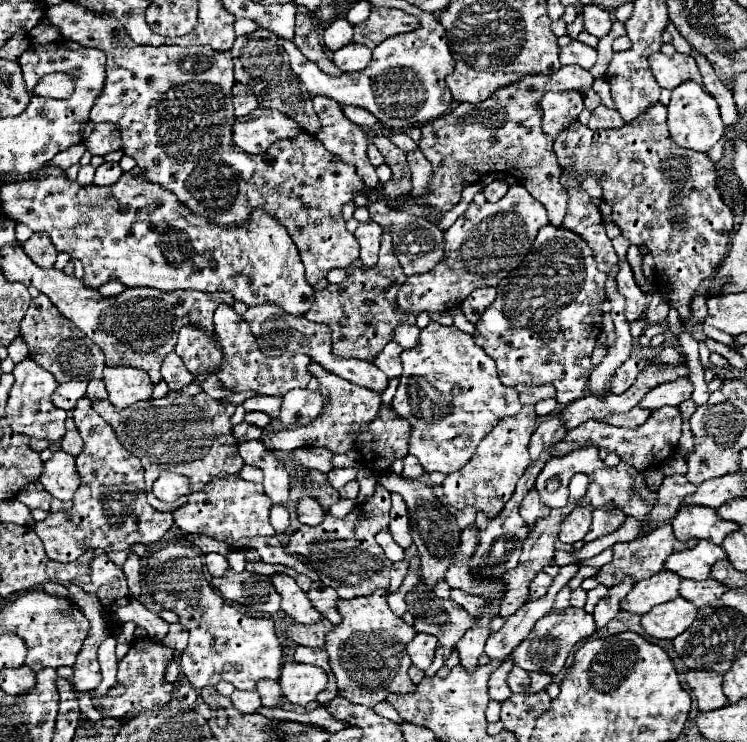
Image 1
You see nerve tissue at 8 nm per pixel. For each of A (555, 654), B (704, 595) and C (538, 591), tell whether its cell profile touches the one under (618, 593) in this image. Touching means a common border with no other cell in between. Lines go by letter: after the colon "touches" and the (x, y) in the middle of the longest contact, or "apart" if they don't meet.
A: touches (594, 621)
B: apart
C: apart

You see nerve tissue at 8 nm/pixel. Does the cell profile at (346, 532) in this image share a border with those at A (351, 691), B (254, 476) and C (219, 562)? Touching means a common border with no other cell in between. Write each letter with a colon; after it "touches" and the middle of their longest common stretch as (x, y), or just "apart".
A: touches (362, 595)
B: apart
C: apart

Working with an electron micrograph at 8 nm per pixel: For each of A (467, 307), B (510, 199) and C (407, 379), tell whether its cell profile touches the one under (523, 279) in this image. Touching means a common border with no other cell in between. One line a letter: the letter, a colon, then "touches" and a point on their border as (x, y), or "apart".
A: touches (488, 307)
B: touches (525, 256)
C: touches (494, 362)

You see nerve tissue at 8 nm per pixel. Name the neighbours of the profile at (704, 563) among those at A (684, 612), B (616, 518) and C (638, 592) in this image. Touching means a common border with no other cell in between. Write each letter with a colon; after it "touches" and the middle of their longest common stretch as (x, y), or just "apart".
A: apart
B: apart
C: touches (673, 573)

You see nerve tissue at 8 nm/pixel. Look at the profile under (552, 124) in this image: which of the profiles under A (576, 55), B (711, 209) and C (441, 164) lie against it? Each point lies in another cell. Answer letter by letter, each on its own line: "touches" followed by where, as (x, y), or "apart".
A: apart
B: touches (565, 128)
C: touches (542, 109)

